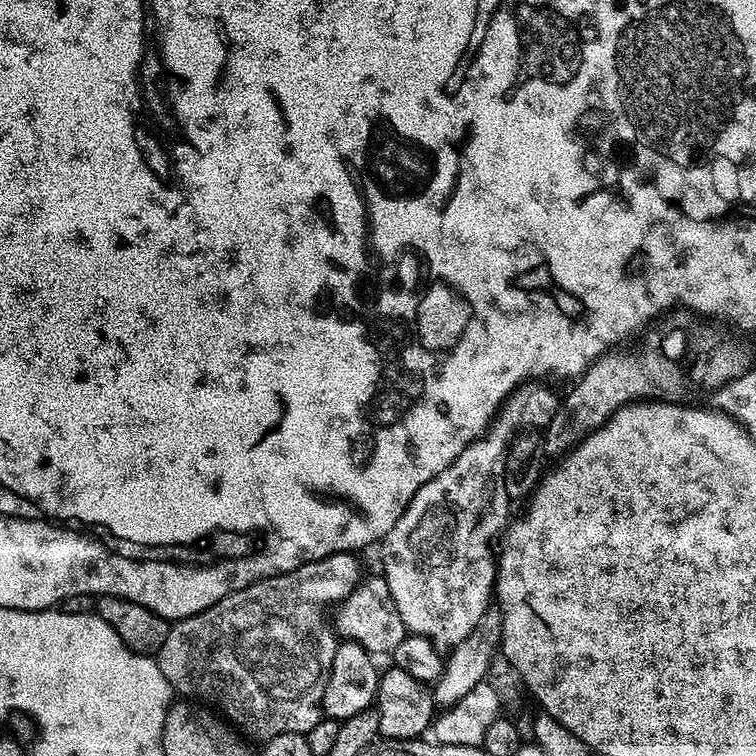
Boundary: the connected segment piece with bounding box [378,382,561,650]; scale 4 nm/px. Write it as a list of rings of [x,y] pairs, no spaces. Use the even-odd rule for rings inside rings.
[[[524,382],[509,393],[484,432],[468,444],[442,474],[430,478],[430,482],[420,487],[398,522],[394,522],[384,539],[379,541],[380,560],[384,563],[382,575],[390,586],[390,598],[394,598],[394,606],[398,606],[405,629],[424,636],[435,648],[450,650],[458,646],[458,642],[478,626],[478,618],[482,618],[493,599],[497,557],[492,539],[496,535],[497,539],[510,523],[510,501],[504,485],[504,455],[513,435],[520,431],[525,421],[532,426],[546,426],[560,408],[561,397],[536,383],[540,382]]]

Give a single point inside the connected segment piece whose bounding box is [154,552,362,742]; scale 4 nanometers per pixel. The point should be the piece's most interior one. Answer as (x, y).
(262, 654)

